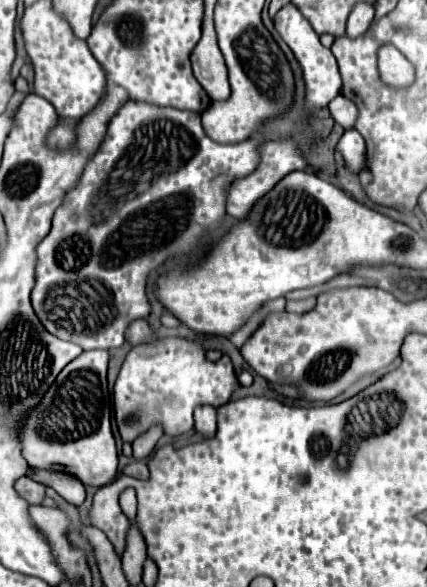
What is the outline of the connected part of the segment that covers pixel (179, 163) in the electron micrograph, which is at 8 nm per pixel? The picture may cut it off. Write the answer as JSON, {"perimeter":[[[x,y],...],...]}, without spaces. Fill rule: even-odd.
{"perimeter":[[[124,104],[120,112],[110,120],[106,138],[100,150],[88,160],[78,186],[66,194],[62,206],[56,210],[50,234],[36,248],[38,264],[36,286],[32,290],[32,308],[42,326],[46,326],[46,330],[60,340],[74,342],[84,350],[120,348],[124,344],[124,332],[130,322],[134,322],[136,318],[146,318],[150,314],[150,304],[146,298],[148,274],[164,264],[166,258],[174,258],[178,254],[186,256],[190,248],[194,248],[202,238],[212,238],[212,230],[220,226],[226,214],[226,188],[232,180],[250,174],[258,166],[260,144],[262,142],[256,140],[218,144],[204,134],[200,116],[194,112],[176,108],[154,108],[152,104]],[[114,176],[158,178],[120,180]]]}

